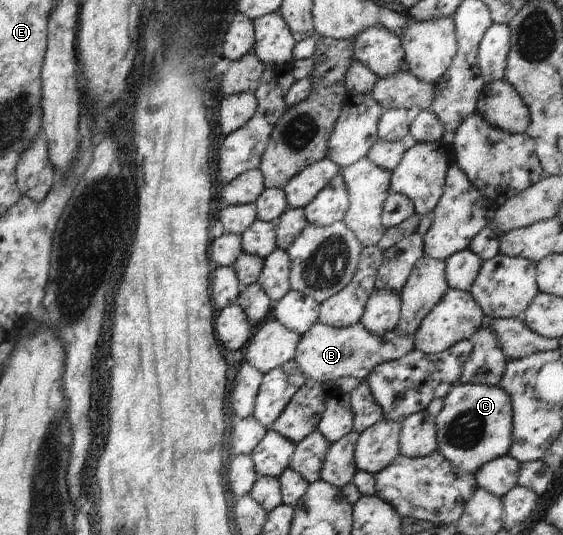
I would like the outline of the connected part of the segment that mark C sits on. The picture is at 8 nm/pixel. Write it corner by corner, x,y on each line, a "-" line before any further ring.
456,383
443,399
435,430
439,452
455,468
473,476
484,463
509,455
513,431
510,397
500,386

